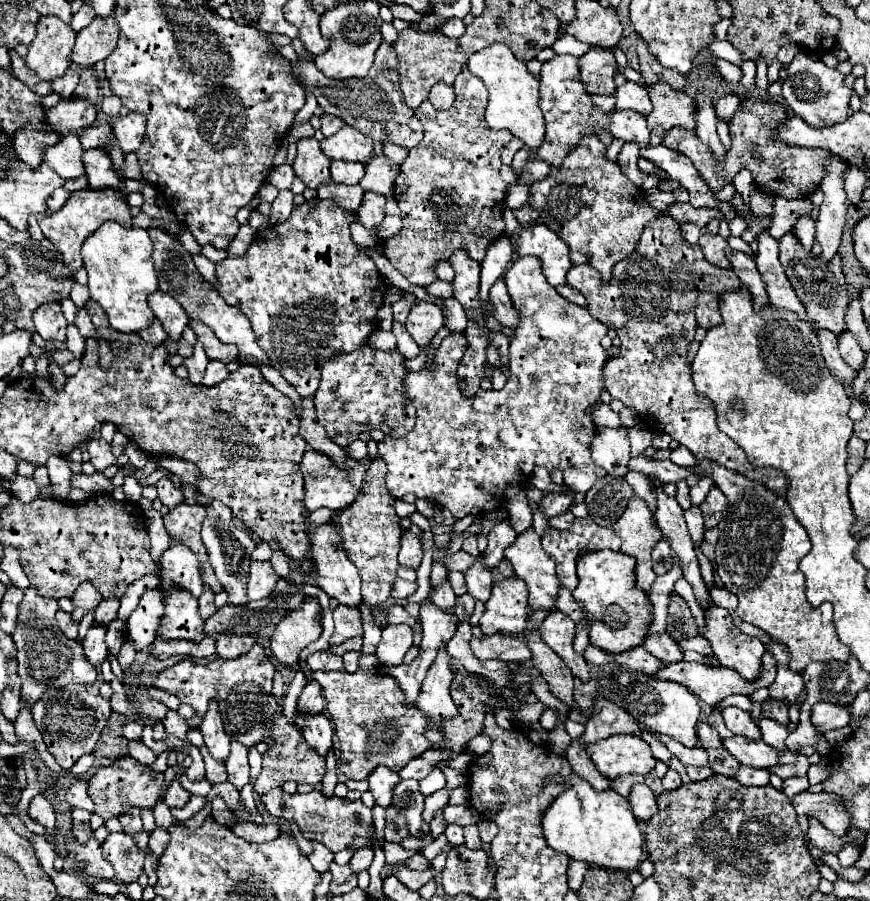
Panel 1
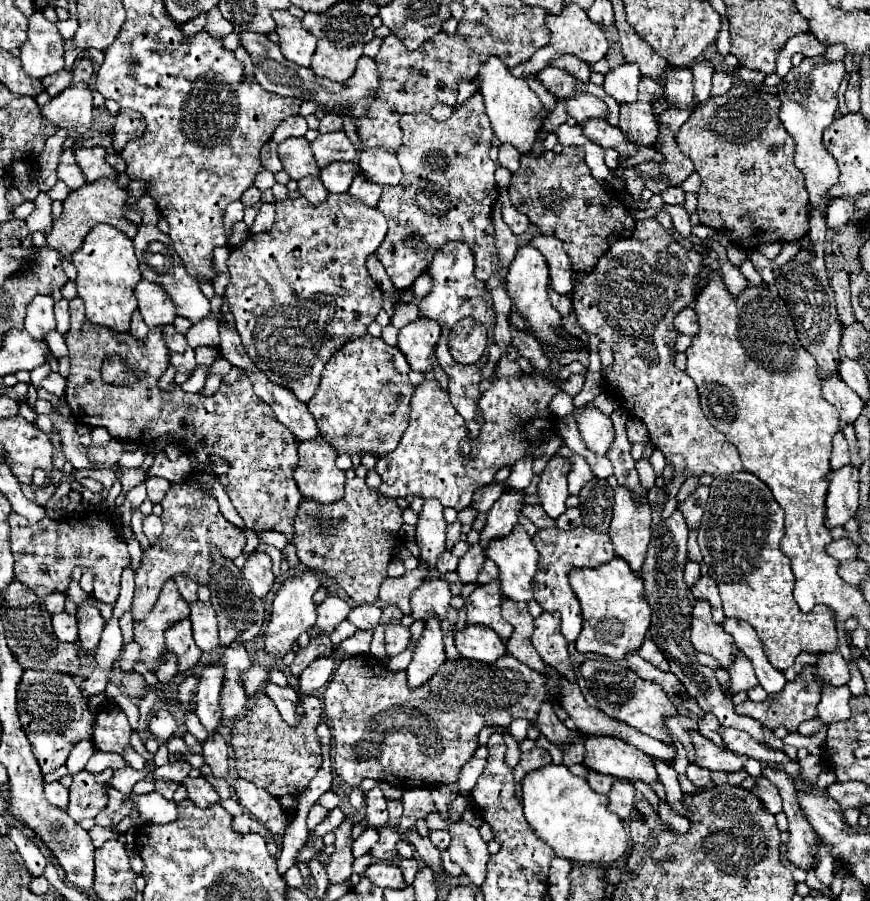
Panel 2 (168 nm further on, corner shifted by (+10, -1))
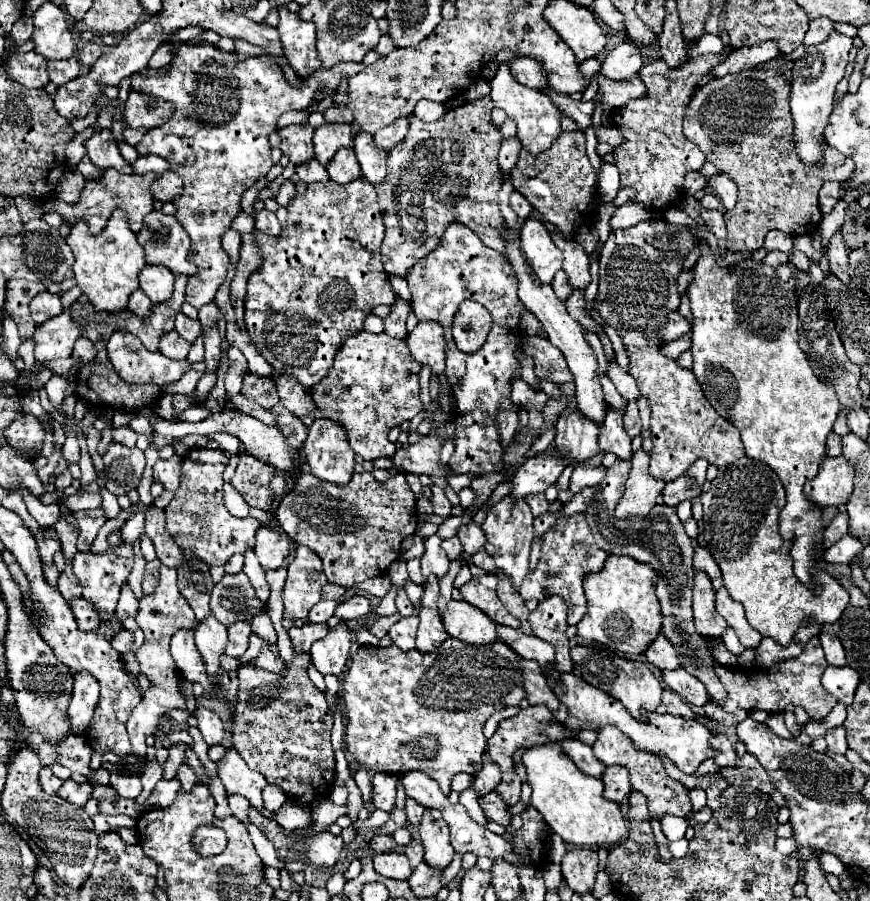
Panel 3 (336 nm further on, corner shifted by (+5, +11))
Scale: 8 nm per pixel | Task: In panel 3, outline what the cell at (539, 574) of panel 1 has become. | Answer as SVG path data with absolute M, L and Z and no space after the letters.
M506 496L488 510L486 520L482 524L482 530L488 538L484 550L494 558L496 566L512 580L516 590L520 588L522 580L530 572L530 546L532 546L532 538L534 538L532 522L534 522L534 516L530 512L530 506L524 500L512 502L510 496Z

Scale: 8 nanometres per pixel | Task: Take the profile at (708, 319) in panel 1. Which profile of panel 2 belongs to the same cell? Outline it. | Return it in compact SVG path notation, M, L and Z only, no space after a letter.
M685 308L679 312L679 316L675 318L675 330L679 334L687 334L687 336L697 334L697 316L695 316L693 308Z

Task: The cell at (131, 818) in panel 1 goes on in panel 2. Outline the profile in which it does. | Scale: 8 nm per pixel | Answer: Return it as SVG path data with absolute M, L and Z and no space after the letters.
M109 788L107 790L107 798L109 798L107 806L95 816L95 822L99 826L115 826L125 816L129 816L129 812L131 812L131 804L129 804L129 798L125 794Z

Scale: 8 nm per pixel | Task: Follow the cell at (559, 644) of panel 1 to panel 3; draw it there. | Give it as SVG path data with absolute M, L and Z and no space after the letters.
M550 596L540 602L540 606L530 612L530 626L534 634L546 642L550 642L556 650L556 670L558 672L572 672L570 660L570 646L566 636L566 612L568 606L560 596Z

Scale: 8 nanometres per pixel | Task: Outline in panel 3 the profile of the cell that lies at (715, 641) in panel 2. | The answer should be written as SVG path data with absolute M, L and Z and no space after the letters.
M696 572L694 576L694 624L700 636L704 638L722 638L728 624L722 616L718 616L714 608L714 590L710 578L704 572Z

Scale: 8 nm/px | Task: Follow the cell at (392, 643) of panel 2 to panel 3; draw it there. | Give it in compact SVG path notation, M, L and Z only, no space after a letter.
M406 616L406 618L402 618L400 622L396 622L396 624L390 628L388 636L392 638L392 642L394 642L400 650L406 652L406 650L416 648L416 644L414 644L416 630L418 630L418 618L416 618L416 616Z

